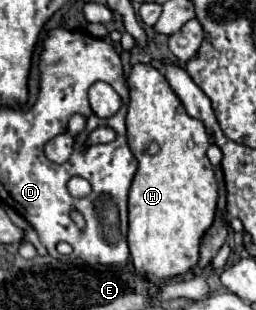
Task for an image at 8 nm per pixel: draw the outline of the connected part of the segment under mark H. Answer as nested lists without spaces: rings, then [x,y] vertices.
[[[134,65],[126,80],[130,89],[130,105],[126,115],[128,145],[138,159],[138,171],[134,175],[128,199],[130,231],[128,245],[132,263],[138,271],[154,275],[158,279],[174,279],[192,271],[200,259],[200,239],[208,231],[217,211],[218,186],[214,179],[212,163],[206,159],[210,137],[204,123],[190,117],[180,99],[170,89],[166,77],[152,65]]]

